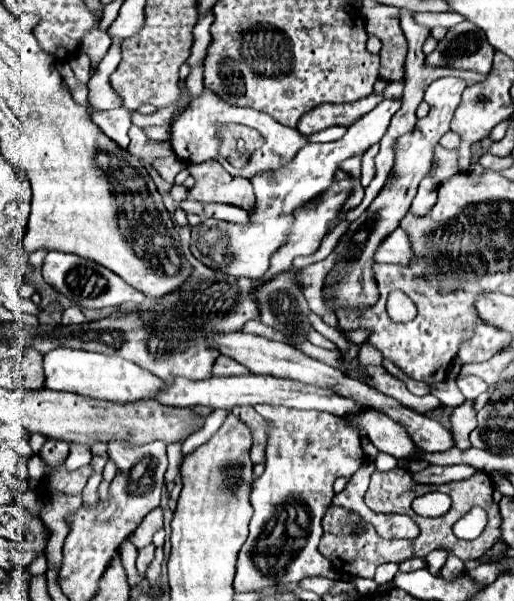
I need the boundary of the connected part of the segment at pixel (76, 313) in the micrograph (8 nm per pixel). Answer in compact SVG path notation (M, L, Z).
M78 305L70 306L65 308L62 311L62 325L79 325L81 323L87 323L85 315L81 312L81 309Z

